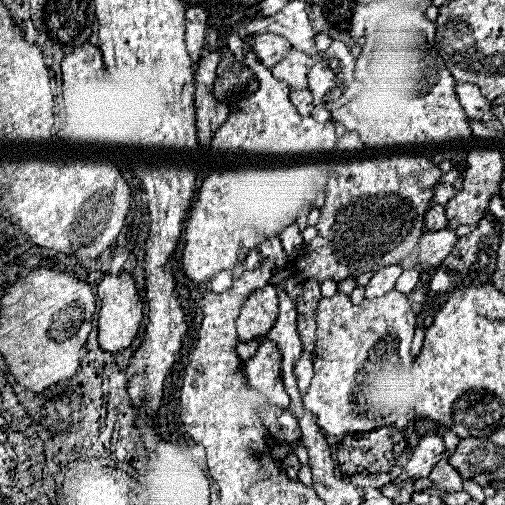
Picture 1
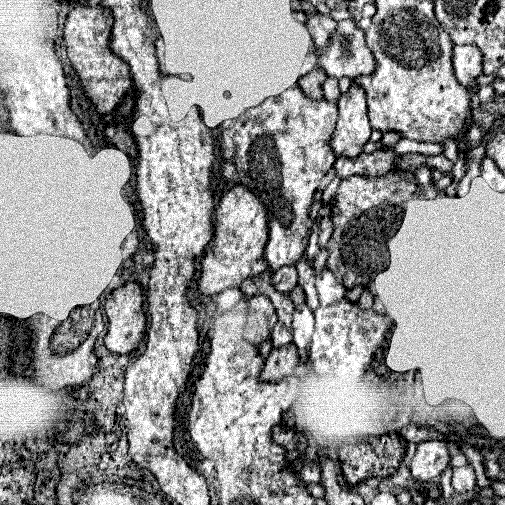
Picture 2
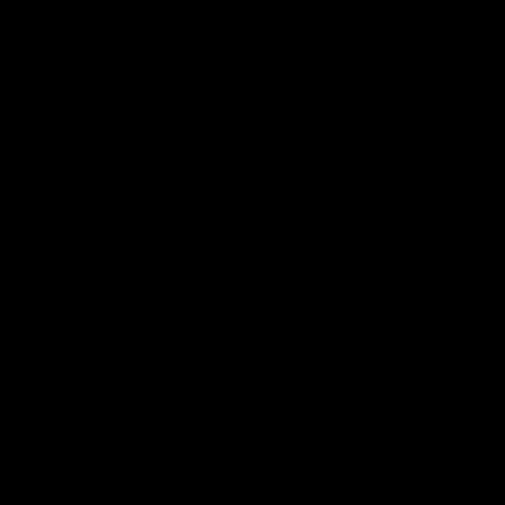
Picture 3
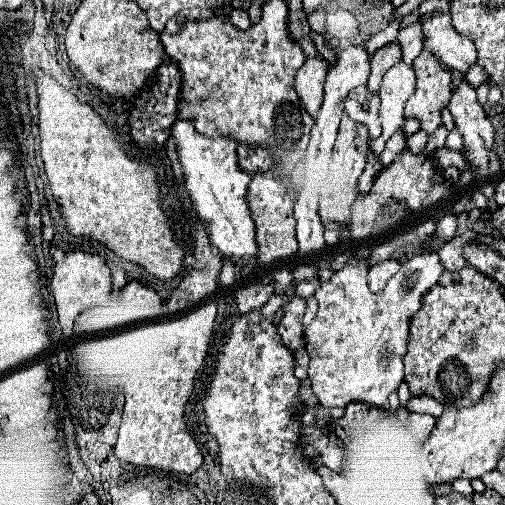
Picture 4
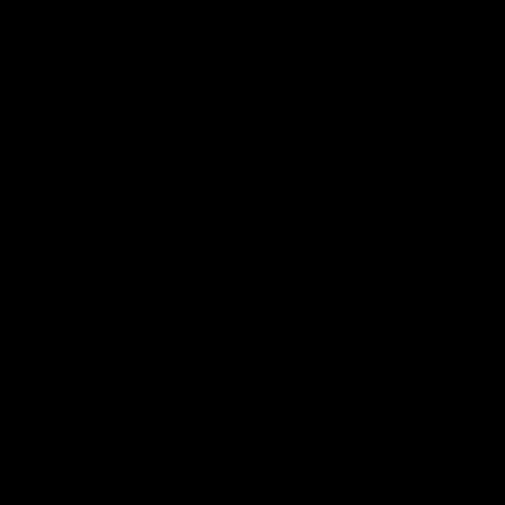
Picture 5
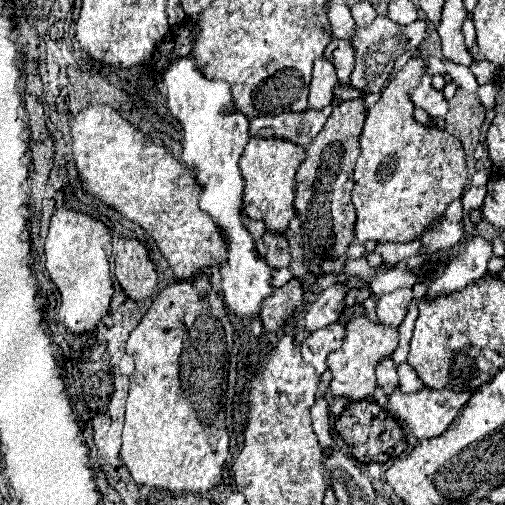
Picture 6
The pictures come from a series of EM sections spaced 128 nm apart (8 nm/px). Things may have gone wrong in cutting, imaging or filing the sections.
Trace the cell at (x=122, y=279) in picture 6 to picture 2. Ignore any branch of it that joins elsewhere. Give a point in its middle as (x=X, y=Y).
(x=126, y=326)

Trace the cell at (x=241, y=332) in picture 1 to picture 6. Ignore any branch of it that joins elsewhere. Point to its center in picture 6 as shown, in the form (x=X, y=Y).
(x=274, y=312)

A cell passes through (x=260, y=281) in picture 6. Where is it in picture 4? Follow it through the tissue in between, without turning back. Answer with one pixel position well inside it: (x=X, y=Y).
(x=210, y=169)

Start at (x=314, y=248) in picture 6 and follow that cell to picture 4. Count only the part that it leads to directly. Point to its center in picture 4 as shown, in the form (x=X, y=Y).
(x=349, y=159)

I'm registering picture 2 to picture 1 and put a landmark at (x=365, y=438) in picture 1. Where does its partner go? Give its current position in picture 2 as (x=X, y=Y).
(x=365, y=449)

